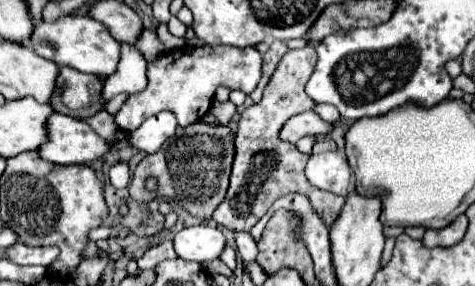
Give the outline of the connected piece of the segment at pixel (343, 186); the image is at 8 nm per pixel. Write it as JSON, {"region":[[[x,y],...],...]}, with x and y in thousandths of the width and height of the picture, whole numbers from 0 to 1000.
{"region":[[[709,528],[655,542],[642,612],[659,654],[718,689],[735,675],[735,647],[743,633],[743,612],[735,612],[735,570],[726,570],[726,542]]]}

